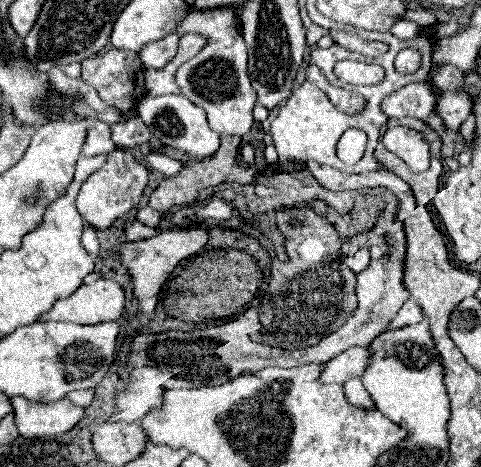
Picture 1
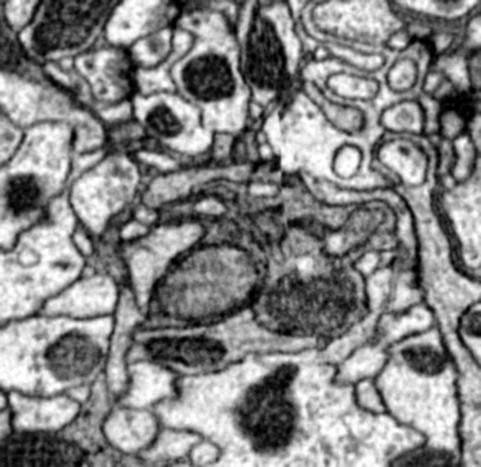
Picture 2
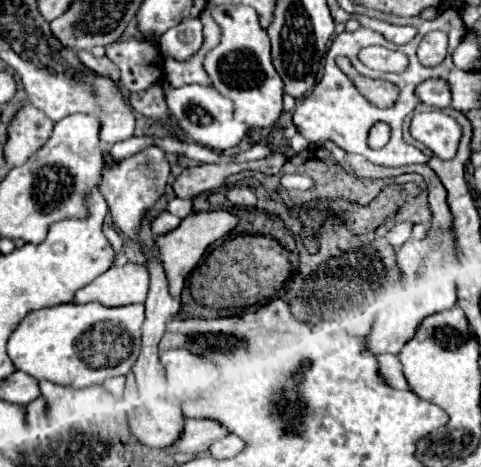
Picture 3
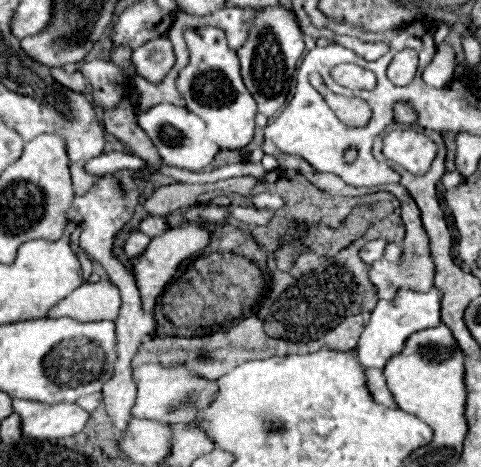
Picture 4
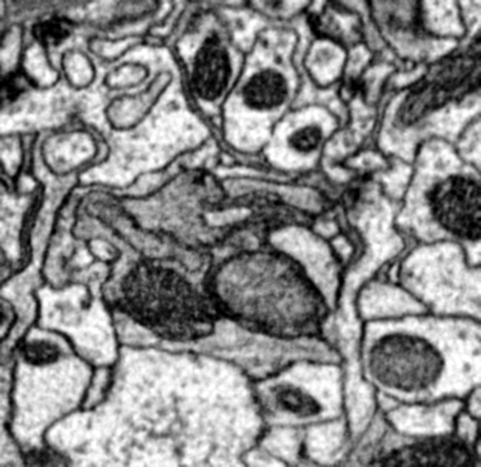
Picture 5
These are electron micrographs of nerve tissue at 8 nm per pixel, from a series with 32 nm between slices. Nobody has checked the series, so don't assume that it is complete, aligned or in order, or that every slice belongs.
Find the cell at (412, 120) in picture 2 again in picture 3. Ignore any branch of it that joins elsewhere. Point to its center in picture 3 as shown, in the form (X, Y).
(434, 93)

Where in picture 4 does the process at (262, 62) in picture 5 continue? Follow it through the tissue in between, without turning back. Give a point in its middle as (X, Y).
(211, 85)

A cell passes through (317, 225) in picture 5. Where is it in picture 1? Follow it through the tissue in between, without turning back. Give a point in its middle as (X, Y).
(147, 216)

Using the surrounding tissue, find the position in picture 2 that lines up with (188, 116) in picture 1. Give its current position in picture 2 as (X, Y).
(181, 112)

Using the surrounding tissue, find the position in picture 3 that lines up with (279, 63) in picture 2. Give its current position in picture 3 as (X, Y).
(309, 36)

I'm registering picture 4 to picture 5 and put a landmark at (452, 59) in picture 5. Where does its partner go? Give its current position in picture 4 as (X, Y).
(28, 59)

